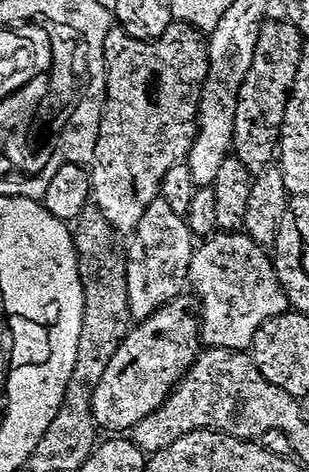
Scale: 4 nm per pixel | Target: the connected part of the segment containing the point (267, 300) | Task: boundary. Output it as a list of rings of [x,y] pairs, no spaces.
[[[216,232],[211,236],[205,237],[204,242],[195,247],[192,251],[192,259],[190,260],[190,268],[188,269],[188,282],[190,286],[196,289],[195,297],[198,299],[198,317],[200,319],[200,340],[205,347],[221,346],[227,350],[247,351],[252,344],[254,332],[258,332],[258,328],[267,318],[273,318],[279,314],[285,313],[289,309],[288,297],[284,294],[284,289],[280,286],[280,281],[276,275],[276,267],[273,259],[270,257],[269,251],[265,247],[260,246],[254,240],[250,240],[247,234],[243,232]]]

